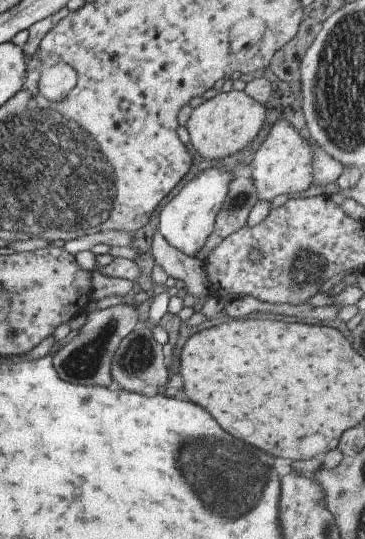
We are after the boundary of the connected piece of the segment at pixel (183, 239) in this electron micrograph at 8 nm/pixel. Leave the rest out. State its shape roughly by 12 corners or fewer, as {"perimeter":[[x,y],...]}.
{"perimeter":[[198,172],[160,208],[157,230],[185,256],[201,258],[236,178]]}

